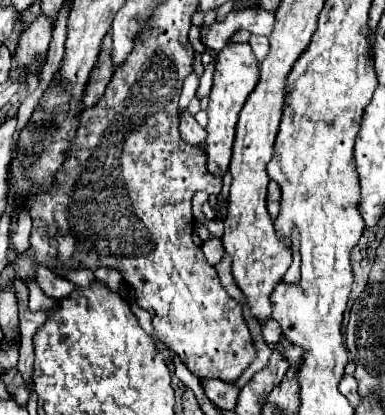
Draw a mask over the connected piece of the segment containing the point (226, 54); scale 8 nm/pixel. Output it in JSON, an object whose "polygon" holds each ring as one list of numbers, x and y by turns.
{"polygon":[[229,44,217,54,213,90,209,94,209,106,207,106,209,124,207,124,207,140,205,140,207,158,209,158,207,168,217,176,223,176,225,170,229,168,237,116,239,116,239,110,243,108,249,92,257,86,257,80,259,80,259,62,249,44]]}

